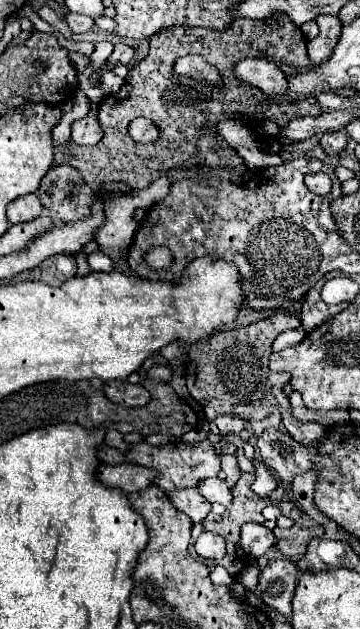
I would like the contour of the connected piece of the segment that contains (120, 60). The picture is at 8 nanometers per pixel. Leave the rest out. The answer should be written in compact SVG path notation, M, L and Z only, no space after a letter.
M117 42L113 54L101 64L99 70L101 70L101 72L107 72L107 70L113 70L117 64L125 64L125 66L127 66L133 56L135 56L135 48L133 48L133 46L125 44L125 42Z

